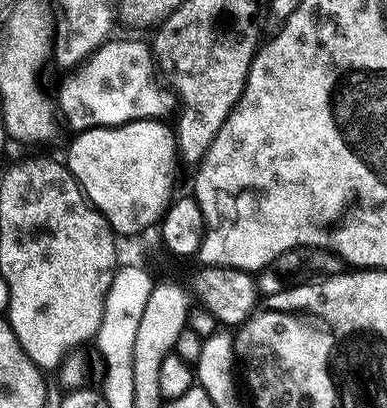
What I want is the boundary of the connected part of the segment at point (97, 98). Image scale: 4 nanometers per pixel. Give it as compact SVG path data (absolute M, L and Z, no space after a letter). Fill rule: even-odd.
M111 39L98 47L90 57L86 57L70 73L73 74L62 83L61 90L55 93L55 101L59 106L59 113L64 124L66 121L73 131L125 125L128 121L165 119L168 118L168 113L172 114L179 105L174 90L169 87L164 89L161 86L161 81L157 78L157 73L159 74L158 62L155 60L152 48L146 42L144 45L141 41Z

